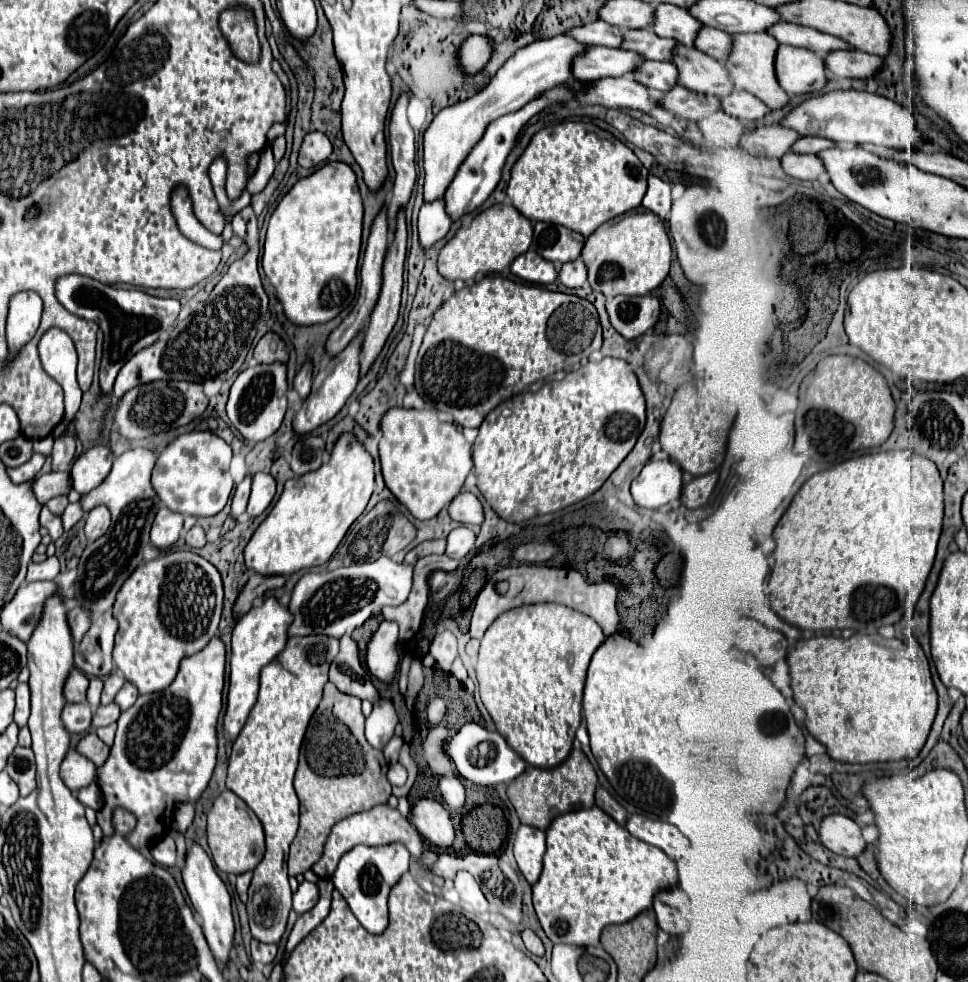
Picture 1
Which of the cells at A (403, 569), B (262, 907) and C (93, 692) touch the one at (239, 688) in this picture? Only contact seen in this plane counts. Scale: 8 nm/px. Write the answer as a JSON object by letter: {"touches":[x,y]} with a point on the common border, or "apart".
{"A":{"touches":[292,619]},"B":{"touches":[258,686]},"C":"apart"}

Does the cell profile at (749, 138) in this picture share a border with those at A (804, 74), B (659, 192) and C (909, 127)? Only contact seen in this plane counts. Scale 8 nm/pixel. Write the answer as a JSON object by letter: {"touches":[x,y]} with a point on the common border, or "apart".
{"A":"apart","B":"apart","C":{"touches":[791,127]}}

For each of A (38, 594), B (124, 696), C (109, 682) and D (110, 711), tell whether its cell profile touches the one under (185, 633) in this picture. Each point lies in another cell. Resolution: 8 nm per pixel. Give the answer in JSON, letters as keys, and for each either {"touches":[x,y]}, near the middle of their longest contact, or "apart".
{"A":"apart","B":{"touches":[134,686]},"C":{"touches":[120,673]},"D":"apart"}

